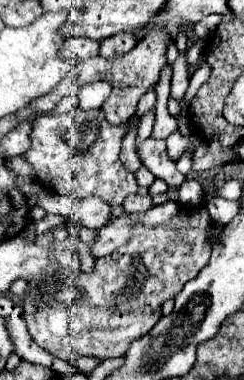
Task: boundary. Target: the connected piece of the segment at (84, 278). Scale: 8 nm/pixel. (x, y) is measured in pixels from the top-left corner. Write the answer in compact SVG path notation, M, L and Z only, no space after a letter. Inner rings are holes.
M204 180L202 190L202 208L178 212L168 224L154 228L136 222L134 236L124 248L120 246L110 256L98 258L90 274L64 278L62 272L56 272L38 286L28 286L20 304L34 342L66 362L76 362L82 356L96 358L98 362L124 356L128 342L144 336L144 332L160 320L162 302L172 300L176 292L208 264L212 248L208 244L210 216L204 206L218 196L218 186L216 182ZM122 252L132 256L124 256ZM64 280L68 280L66 286Z

